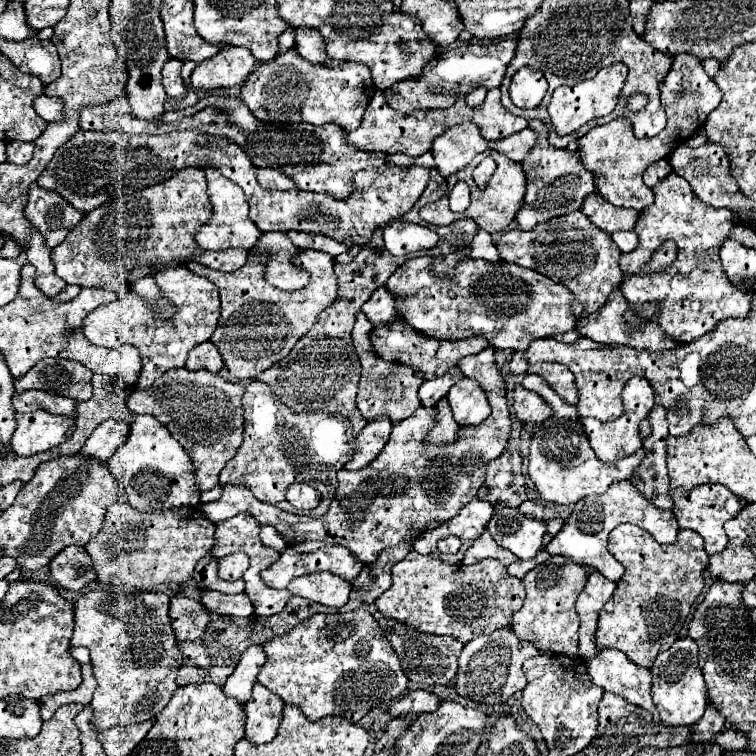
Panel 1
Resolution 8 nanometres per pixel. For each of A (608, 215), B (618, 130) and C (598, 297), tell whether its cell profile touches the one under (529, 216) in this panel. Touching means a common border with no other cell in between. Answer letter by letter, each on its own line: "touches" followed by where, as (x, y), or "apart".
A: touches (585, 196)
B: touches (588, 170)
C: touches (548, 219)

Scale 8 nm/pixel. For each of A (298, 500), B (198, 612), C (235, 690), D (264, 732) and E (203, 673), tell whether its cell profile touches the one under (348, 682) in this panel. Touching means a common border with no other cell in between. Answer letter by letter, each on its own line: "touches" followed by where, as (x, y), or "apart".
A: apart
B: apart
C: touches (263, 664)
D: touches (272, 691)
E: touches (293, 628)

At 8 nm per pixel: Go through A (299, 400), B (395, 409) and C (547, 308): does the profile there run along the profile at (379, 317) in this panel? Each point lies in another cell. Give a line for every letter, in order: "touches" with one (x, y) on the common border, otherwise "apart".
A: touches (370, 295)
B: touches (367, 318)
C: touches (396, 298)

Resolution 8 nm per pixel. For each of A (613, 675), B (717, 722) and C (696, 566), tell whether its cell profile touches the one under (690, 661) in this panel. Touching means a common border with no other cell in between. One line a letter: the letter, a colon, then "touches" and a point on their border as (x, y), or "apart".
A: touches (651, 696)
B: touches (701, 716)
C: touches (662, 651)

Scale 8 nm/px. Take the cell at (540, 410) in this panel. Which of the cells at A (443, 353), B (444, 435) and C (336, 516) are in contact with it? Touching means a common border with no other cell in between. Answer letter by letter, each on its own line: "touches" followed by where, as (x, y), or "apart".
A: apart
B: apart
C: touches (509, 405)

